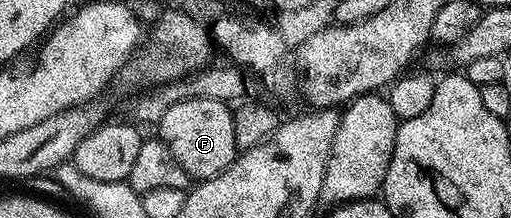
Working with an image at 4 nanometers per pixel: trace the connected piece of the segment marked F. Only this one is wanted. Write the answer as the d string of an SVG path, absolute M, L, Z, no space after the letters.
M210 98L186 99L184 102L174 103L162 115L158 124L158 137L168 148L178 167L188 173L189 178L197 182L207 181L209 177L216 177L226 171L226 167L230 167L238 156L232 114L233 110L227 101Z

